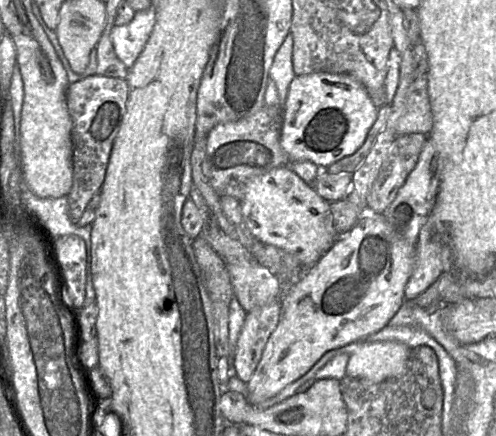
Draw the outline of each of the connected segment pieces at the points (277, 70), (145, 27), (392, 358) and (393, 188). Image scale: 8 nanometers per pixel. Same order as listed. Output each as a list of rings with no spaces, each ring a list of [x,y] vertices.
[[[289,32],[276,52],[269,71],[270,78],[274,81],[277,88],[279,105],[282,109],[282,113],[289,85],[296,76],[292,64],[292,52],[293,37]]]
[[[154,5],[148,9],[137,11],[134,18],[125,25],[117,26],[115,25],[111,30],[111,41],[113,44],[114,51],[117,57],[126,65],[126,67],[131,68],[138,56],[144,49],[151,32],[156,23],[156,8]]]
[[[363,340],[360,347],[349,356],[346,366],[346,376],[359,378],[372,383],[378,383],[398,376],[402,373],[409,358],[411,348],[397,341]]]
[[[421,133],[396,137],[368,194],[369,211],[384,213],[394,201],[398,190],[416,166],[427,138]]]

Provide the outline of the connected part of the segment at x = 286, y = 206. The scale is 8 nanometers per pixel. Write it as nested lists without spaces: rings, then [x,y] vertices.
[[[290,166],[273,168],[252,178],[240,200],[242,223],[262,243],[294,255],[303,267],[311,267],[337,241],[330,202],[322,198]]]

